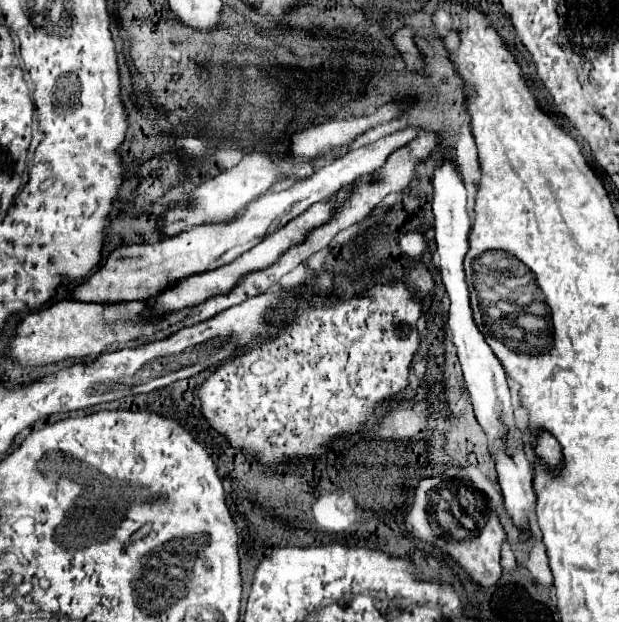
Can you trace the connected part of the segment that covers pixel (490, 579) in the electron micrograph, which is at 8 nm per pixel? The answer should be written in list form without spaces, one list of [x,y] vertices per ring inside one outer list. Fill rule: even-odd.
[[[428,477],[416,487],[416,499],[406,515],[406,525],[414,537],[436,545],[440,551],[448,553],[464,571],[470,573],[476,585],[490,587],[500,575],[500,547],[506,539],[498,517],[488,511],[486,497],[476,491],[466,479],[442,479]],[[422,509],[422,513],[420,513]]]

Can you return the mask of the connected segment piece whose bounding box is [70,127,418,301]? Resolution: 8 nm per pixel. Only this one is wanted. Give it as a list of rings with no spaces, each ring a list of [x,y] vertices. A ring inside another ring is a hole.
[[[406,127],[370,145],[364,145],[356,151],[348,151],[344,157],[336,159],[332,165],[318,169],[314,175],[302,181],[296,181],[290,189],[280,191],[280,193],[266,193],[254,199],[232,221],[198,225],[190,231],[182,231],[180,235],[164,239],[156,245],[122,245],[110,253],[106,263],[94,275],[90,275],[86,281],[76,285],[70,291],[70,295],[72,299],[78,299],[78,301],[134,301],[134,297],[154,297],[166,291],[168,287],[180,283],[182,279],[228,265],[236,257],[240,257],[242,253],[246,253],[248,249],[264,241],[268,235],[282,229],[282,225],[302,215],[310,205],[318,201],[326,201],[338,189],[346,187],[354,179],[380,169],[380,165],[384,165],[386,157],[394,149],[400,149],[402,145],[412,141],[416,135],[418,135],[418,129]]]

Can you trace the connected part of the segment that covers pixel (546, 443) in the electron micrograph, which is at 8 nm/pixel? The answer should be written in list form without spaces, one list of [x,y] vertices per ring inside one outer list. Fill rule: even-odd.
[[[540,433],[538,445],[536,445],[536,453],[544,461],[550,461],[550,465],[558,465],[558,461],[562,461],[562,455],[560,455],[560,449],[558,449],[558,441],[548,437],[548,433]]]

